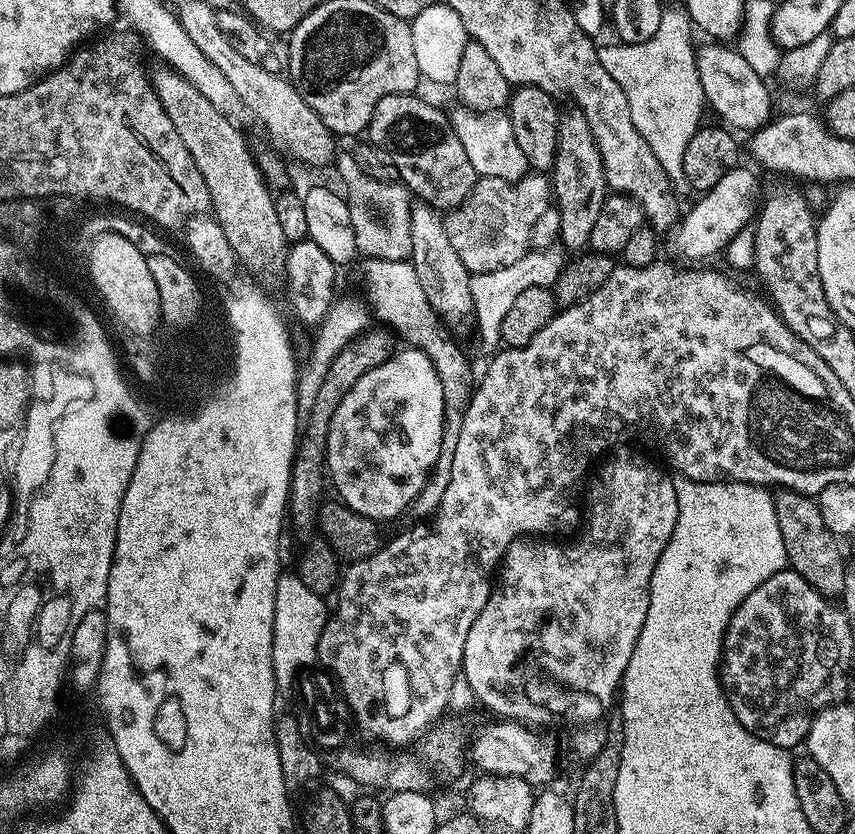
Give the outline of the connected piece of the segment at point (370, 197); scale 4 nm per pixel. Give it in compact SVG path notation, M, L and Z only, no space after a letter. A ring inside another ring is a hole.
M351 154L337 155L334 160L339 176L346 182L345 193L351 204L351 221L354 222L355 246L359 255L367 259L400 261L412 255L410 242L410 214L412 213L411 192L399 181L385 181L362 174ZM369 206L386 206L385 222L379 222Z

